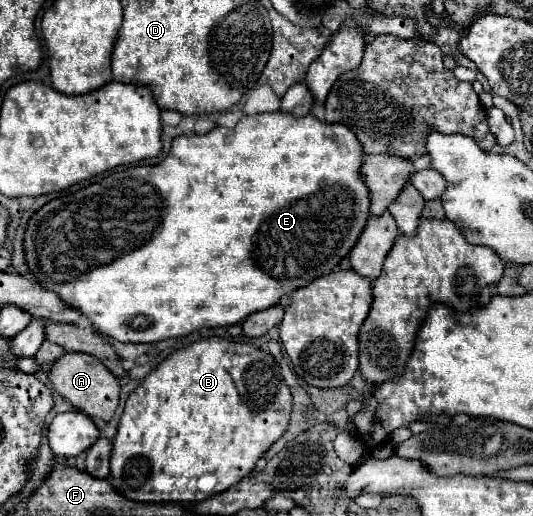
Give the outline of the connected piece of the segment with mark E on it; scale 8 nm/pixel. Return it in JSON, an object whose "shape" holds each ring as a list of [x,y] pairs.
{"shape":[[[282,111],[244,115],[234,129],[216,127],[206,135],[194,133],[190,137],[176,137],[170,155],[158,165],[142,165],[116,171],[98,183],[46,203],[26,227],[26,263],[38,285],[60,295],[66,305],[88,317],[100,333],[124,343],[154,343],[170,337],[184,337],[202,327],[236,325],[242,323],[248,315],[280,303],[280,299],[290,291],[306,287],[310,281],[328,275],[352,251],[366,227],[366,221],[370,219],[370,195],[368,187],[364,187],[364,179],[360,179],[360,163],[364,163],[364,151],[348,127],[338,123],[322,123],[314,115],[290,117]]]}

